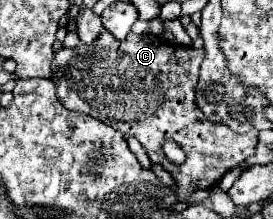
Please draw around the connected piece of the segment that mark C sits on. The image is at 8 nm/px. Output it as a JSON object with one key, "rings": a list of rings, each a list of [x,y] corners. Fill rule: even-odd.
{"rings":[[[107,30],[99,34],[99,38],[93,44],[79,44],[77,48],[61,48],[55,54],[53,60],[53,76],[51,80],[57,84],[57,96],[61,104],[65,104],[69,110],[89,114],[115,130],[119,130],[123,136],[133,134],[143,148],[147,150],[153,164],[161,164],[167,172],[171,172],[171,178],[177,184],[177,196],[181,200],[189,198],[197,190],[207,190],[219,184],[225,172],[239,166],[243,160],[255,154],[257,148],[257,130],[237,134],[225,124],[215,124],[205,118],[205,114],[195,104],[195,86],[199,78],[199,66],[203,62],[205,52],[195,50],[191,46],[181,46],[175,42],[169,42],[161,36],[153,34],[131,34],[123,42],[115,40]],[[163,140],[175,140],[183,146],[187,160],[181,166],[173,166],[165,160],[161,144]]]}

